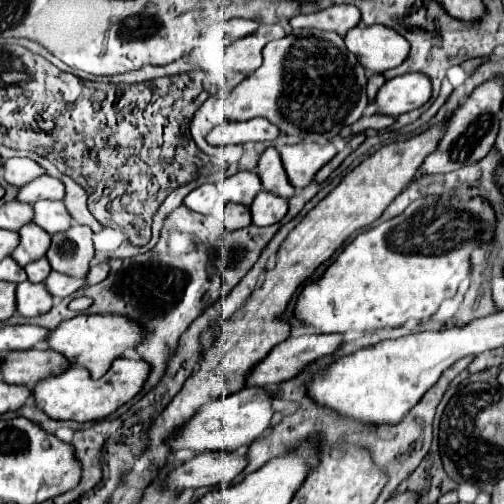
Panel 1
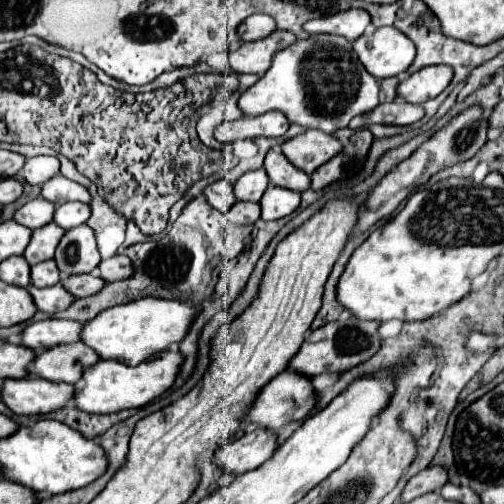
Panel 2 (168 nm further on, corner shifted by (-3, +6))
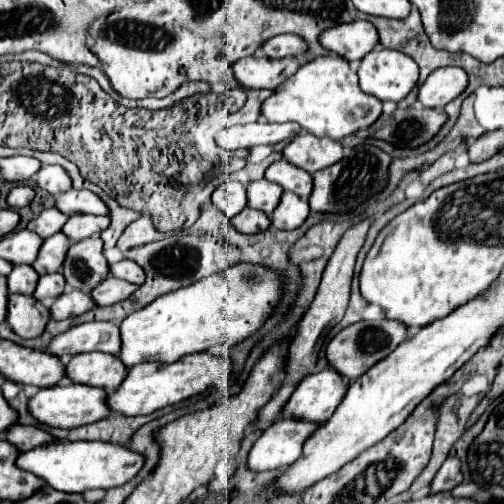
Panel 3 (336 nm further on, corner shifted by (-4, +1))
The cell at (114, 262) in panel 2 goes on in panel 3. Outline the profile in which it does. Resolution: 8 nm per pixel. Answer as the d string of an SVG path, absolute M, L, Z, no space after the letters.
M125 259L125 261L113 263L113 265L109 265L109 271L111 271L113 277L129 281L133 285L141 285L145 281L145 273L143 273L143 269L135 261L127 261Z

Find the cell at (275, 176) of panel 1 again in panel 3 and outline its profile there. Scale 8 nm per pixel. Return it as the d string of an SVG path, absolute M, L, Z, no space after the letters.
M285 159L271 163L265 171L265 179L281 185L285 191L295 193L301 199L309 199L313 191L313 177L305 169L299 169Z

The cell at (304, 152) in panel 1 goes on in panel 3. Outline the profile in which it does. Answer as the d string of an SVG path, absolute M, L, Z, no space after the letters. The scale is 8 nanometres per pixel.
M301 133L283 149L283 157L289 163L305 169L307 173L315 173L341 161L343 149L339 141L333 141L329 137L315 137L309 133Z

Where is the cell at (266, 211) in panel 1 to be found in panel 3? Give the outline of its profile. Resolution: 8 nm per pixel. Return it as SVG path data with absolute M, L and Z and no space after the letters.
M285 191L271 215L271 225L275 229L297 229L303 225L307 215L309 215L309 205L301 197Z

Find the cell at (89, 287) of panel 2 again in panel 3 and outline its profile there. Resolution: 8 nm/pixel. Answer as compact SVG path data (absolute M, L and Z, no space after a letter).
M111 275L107 279L103 279L97 287L93 287L91 297L97 305L109 305L109 303L117 303L121 299L127 299L137 287L133 283L125 283L121 279L113 279Z

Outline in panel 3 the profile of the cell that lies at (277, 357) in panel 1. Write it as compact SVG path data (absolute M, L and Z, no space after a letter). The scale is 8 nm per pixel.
M381 319L381 321L359 321L353 323L345 329L341 329L329 343L325 349L325 357L327 363L345 379L353 381L357 377L361 377L369 367L373 367L375 363L379 363L381 359L385 359L389 353L395 351L395 347L405 339L405 325L397 323L397 321L389 321L389 319Z

